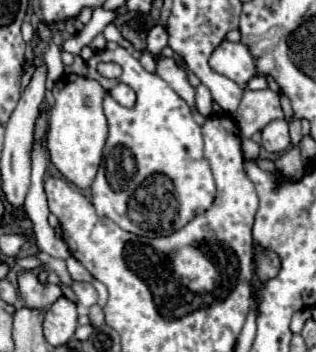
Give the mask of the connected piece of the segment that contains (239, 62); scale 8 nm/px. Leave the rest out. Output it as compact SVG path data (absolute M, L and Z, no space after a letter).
M222 42L214 54L210 56L210 66L218 74L228 76L230 80L238 82L240 86L246 86L246 82L256 76L256 64L246 44L242 42Z

